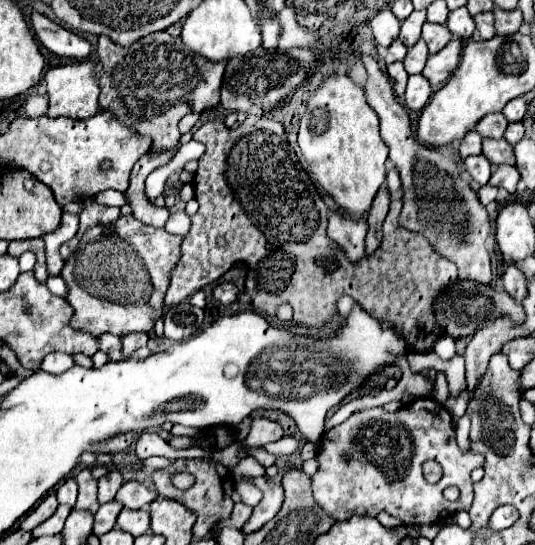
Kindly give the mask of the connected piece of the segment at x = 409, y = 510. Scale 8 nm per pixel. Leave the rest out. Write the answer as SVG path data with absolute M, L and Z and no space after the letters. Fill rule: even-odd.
M419 398L397 412L387 412L381 406L377 408L363 408L353 412L343 424L333 426L323 434L323 448L319 444L315 460L319 462L319 472L311 476L311 488L315 502L335 520L347 520L353 512L377 516L379 512L389 512L399 520L407 520L405 524L435 524L445 520L455 512L469 512L471 508L471 470L483 466L483 456L479 454L465 454L459 450L455 442L455 428L453 418L449 412L435 402L433 398ZM425 460L437 460L443 466L443 478L437 484L429 484L423 478L421 464ZM447 486L457 486L461 490L461 498L457 502L449 502L443 496Z

